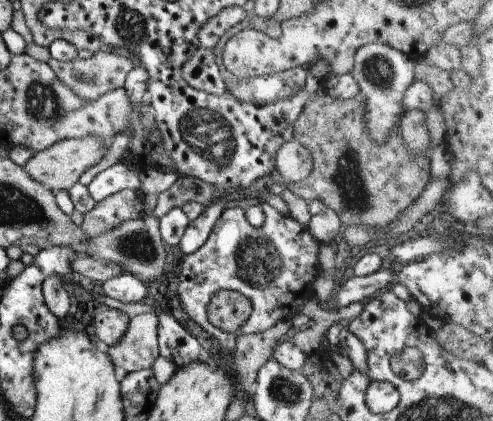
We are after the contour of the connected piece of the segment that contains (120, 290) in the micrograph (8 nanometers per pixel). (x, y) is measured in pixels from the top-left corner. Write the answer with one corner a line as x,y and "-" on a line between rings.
124,273
111,278
103,284
102,288
106,295
116,298
124,304
139,303
148,294
144,280
132,273

